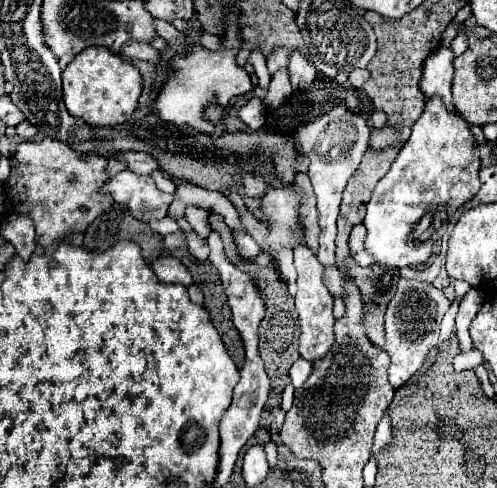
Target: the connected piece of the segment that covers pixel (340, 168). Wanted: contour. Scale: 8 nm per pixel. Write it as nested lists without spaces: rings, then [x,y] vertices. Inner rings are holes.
[[[338,106],[332,108],[328,114],[318,118],[312,124],[306,124],[296,130],[294,134],[294,148],[310,158],[310,170],[308,176],[312,180],[316,198],[318,198],[318,212],[320,212],[320,250],[318,250],[318,260],[324,266],[336,266],[336,216],[338,208],[342,202],[342,192],[350,180],[350,176],[356,172],[364,152],[368,150],[368,140],[370,140],[370,128],[366,120],[358,114],[352,114],[350,110]]]

